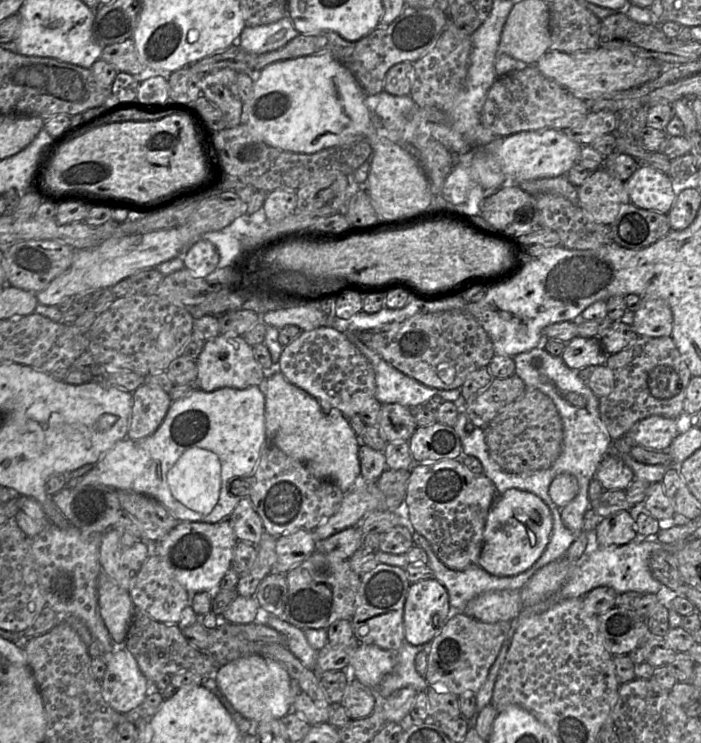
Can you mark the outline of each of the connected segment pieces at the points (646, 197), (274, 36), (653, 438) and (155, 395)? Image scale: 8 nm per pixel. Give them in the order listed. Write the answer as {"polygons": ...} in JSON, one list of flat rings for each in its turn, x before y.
{"polygons":[[[640,164,625,183,630,202,662,214,670,211,678,193,678,186,670,175,648,164]],[[284,16,280,20,266,25,260,26,246,26,240,34,240,42,238,38,233,41,234,45,240,45,244,50,249,53,266,53,269,51,277,50,287,44,290,40,298,36,300,33,294,27,291,18]],[[650,416,640,420,626,433,631,446,655,451,667,451,681,433,680,420,662,416]],[[145,383,132,395,132,414,127,437,136,440,150,436,158,429,172,401,168,393]]]}

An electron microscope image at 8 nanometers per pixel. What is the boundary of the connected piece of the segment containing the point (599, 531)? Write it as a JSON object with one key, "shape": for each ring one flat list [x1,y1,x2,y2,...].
{"shape":[[620,511,603,518,595,529,596,541,601,547,621,546,637,538,634,516]]}

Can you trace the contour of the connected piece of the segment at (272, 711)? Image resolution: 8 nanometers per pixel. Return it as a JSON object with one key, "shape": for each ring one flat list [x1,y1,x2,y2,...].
{"shape":[[250,654,221,666,214,677,234,709,255,724,263,720,282,719,293,710,293,683,286,668,271,658]]}

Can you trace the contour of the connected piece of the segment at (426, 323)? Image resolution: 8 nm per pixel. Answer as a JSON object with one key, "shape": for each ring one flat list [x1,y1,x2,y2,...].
{"shape":[[457,311,418,313,403,322,358,333,358,337,403,374,441,390,460,389,472,372,487,367,495,355,492,341,479,321]]}

